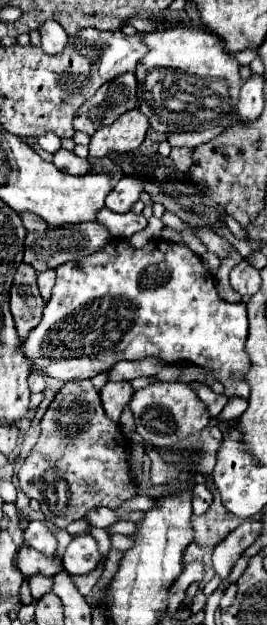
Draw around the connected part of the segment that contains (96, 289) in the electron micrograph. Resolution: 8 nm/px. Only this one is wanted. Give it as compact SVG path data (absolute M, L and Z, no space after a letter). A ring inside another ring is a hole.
M108 239L100 251L96 251L96 253L92 253L92 255L86 255L84 259L78 259L78 261L60 265L60 267L56 267L56 273L58 273L56 285L54 285L54 289L52 289L50 301L48 301L46 307L44 307L44 319L40 321L38 327L34 327L34 329L30 331L30 335L28 335L28 337L22 341L22 345L20 345L20 353L22 353L40 373L44 373L44 375L48 375L48 377L54 377L54 379L58 379L58 381L62 381L62 383L66 383L66 381L80 381L80 379L90 379L90 377L94 377L94 375L98 375L98 373L102 373L102 371L108 371L114 363L118 363L118 361L122 361L122 359L132 359L132 361L134 361L134 359L144 359L144 357L154 355L154 357L162 359L164 363L196 363L196 365L214 369L214 371L218 371L218 375L220 375L218 381L224 383L224 387L226 387L224 395L228 395L228 397L234 397L234 395L238 395L238 397L248 397L250 389L248 389L248 385L244 383L244 379L242 379L242 377L232 377L232 375L244 373L244 371L248 369L248 355L246 355L246 351L244 351L244 343L246 343L246 337L248 337L246 303L242 303L242 301L240 301L240 303L228 303L228 301L224 301L224 299L218 295L218 291L216 291L214 275L204 269L202 259L200 259L196 253L192 253L186 245L182 245L182 243L172 243L172 241L164 241L164 239L156 239L156 241L148 241L142 249L136 249L136 247L132 247L130 241L126 241L126 239L122 239L122 241L118 241L118 239Z

